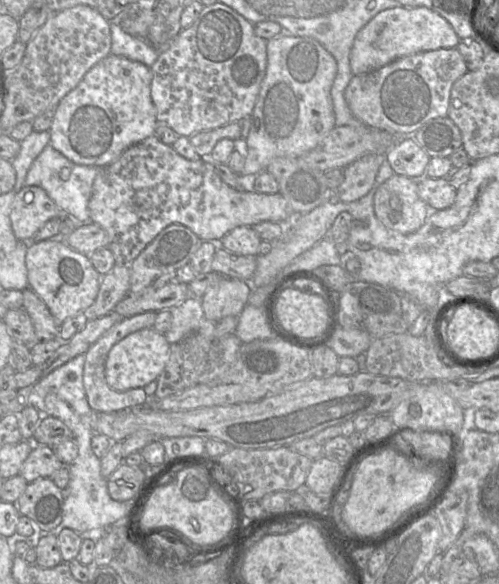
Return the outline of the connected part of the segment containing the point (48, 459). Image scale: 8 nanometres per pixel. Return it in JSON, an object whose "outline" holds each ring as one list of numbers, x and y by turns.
{"outline":[[34,445,19,475,31,483,40,478,50,478,63,466,65,465,57,458,50,446]]}

